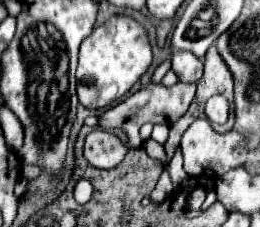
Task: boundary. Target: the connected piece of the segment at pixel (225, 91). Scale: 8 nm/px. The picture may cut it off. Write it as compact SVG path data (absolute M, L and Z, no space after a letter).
M215 46L209 48L209 52L205 54L203 64L205 64L205 70L203 70L201 80L197 82L197 96L195 96L195 100L191 102L187 114L185 114L179 122L175 122L175 124L171 126L171 130L169 130L169 140L167 140L167 144L165 144L167 160L171 160L173 154L177 152L183 132L185 132L197 118L203 118L203 106L205 106L205 102L207 102L211 96L221 94L221 96L225 96L227 102L231 104L231 112L229 112L229 120L227 120L227 124L213 126L213 129L216 132L223 134L230 130L234 124L233 76L231 76L231 72L229 72L227 64L223 64L223 58L219 56L219 52L217 52Z

